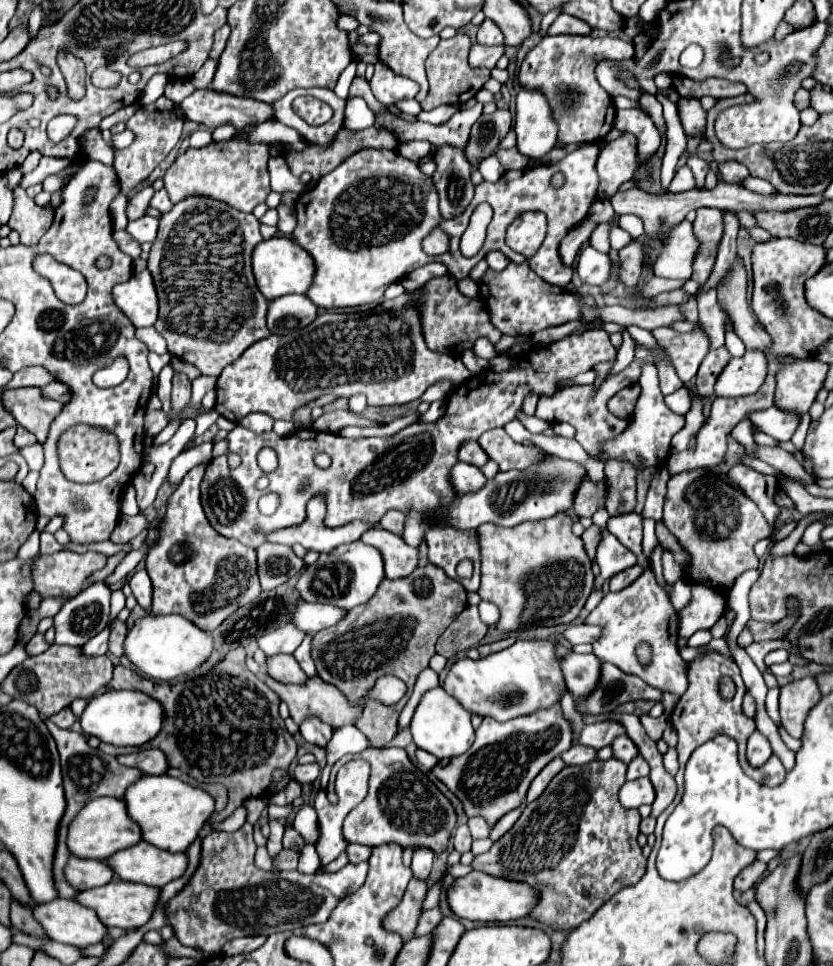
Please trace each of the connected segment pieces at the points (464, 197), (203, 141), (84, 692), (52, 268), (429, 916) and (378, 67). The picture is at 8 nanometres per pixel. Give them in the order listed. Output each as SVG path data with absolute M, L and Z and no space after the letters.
M453 145L433 147L431 155L437 165L431 179L439 193L441 217L453 219L461 215L473 199L475 187L471 183L471 165L465 159L465 153L453 149Z
M199 129L195 131L191 137L189 137L189 143L191 147L203 147L203 145L209 145L213 141L213 135L209 129Z
M51 645L51 649L47 649L45 653L29 657L21 665L17 665L1 683L1 689L15 699L31 703L33 707L37 707L43 719L49 719L51 715L69 707L73 699L77 697L89 699L99 691L103 691L109 685L111 677L113 677L113 663L107 659L107 655L87 659L81 657L81 649L77 647Z
M39 255L35 257L35 271L49 277L53 289L55 289L55 295L65 303L65 305L77 305L85 299L85 293L87 293L87 281L85 277L75 271L75 269L69 269L67 265L63 263L57 263L53 257L49 255Z
M439 907L429 909L429 911L423 911L421 917L419 917L419 923L417 923L417 927L415 927L413 937L419 937L419 935L423 937L423 935L431 933L431 931L437 927L439 921L441 921L441 911L439 911Z
M381 61L375 63L375 73L371 77L371 87L373 87L375 97L385 105L393 105L399 99L413 99L419 91L419 85L415 81L405 79L401 75L395 75Z

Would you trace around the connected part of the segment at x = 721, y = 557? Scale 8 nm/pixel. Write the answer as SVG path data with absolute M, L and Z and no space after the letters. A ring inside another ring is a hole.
M693 469L669 479L663 521L691 557L689 567L683 569L685 581L703 583L723 593L733 587L741 573L757 569L759 559L753 547L775 531L749 497L743 497L739 489L717 479L709 469Z

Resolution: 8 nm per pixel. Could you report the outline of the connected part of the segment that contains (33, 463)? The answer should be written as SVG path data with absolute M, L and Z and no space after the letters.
M35 443L35 445L31 445L31 447L25 447L25 449L21 449L19 453L27 459L29 469L39 471L39 469L43 467L43 447L41 447L39 443Z

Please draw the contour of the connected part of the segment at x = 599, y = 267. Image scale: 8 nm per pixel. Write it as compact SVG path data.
M585 247L579 253L577 275L583 283L603 285L609 279L609 271L611 271L611 261L605 253L595 251L593 247Z

